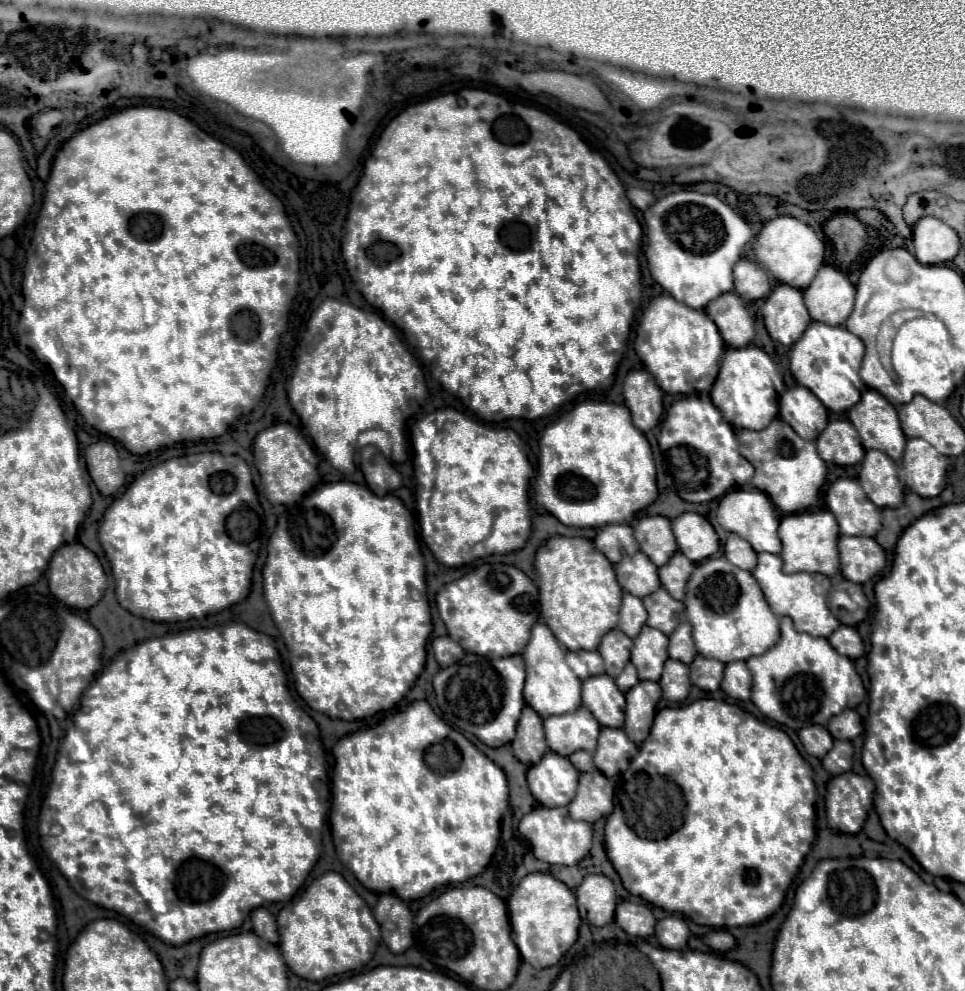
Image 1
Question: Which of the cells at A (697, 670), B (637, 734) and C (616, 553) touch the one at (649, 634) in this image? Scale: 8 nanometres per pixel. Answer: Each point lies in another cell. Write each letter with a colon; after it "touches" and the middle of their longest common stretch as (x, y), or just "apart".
A: apart
B: touches (649, 680)
C: apart

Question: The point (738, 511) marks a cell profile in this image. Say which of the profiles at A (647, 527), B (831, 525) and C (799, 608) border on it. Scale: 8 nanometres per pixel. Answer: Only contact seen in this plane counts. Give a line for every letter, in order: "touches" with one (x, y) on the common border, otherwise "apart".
A: apart
B: touches (778, 535)
C: touches (769, 552)

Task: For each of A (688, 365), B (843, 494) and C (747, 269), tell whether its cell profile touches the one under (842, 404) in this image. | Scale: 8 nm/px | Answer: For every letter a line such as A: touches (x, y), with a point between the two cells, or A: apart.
A: apart
B: apart
C: apart

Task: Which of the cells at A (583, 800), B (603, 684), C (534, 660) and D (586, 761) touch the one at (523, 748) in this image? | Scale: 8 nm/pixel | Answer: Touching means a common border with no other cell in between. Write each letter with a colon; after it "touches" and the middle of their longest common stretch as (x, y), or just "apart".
A: apart
B: apart
C: touches (535, 711)
D: apart

